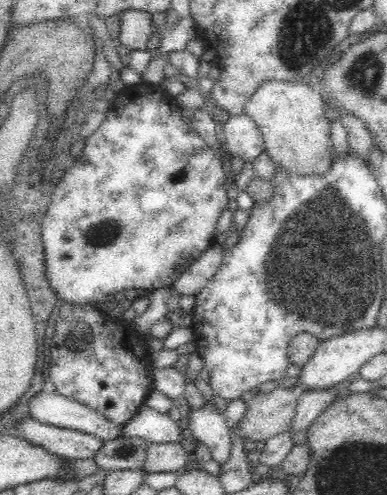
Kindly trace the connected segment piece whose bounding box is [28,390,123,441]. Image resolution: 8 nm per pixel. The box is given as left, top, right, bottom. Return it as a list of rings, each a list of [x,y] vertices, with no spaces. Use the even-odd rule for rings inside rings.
[[[40,390],[28,402],[30,418],[50,426],[78,430],[103,441],[120,437],[122,425],[106,421],[92,408],[61,394]]]

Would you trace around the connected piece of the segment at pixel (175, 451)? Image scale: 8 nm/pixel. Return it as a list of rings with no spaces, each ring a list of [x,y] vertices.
[[[156,442],[148,444],[143,469],[149,475],[181,473],[189,461],[188,452],[177,442]]]

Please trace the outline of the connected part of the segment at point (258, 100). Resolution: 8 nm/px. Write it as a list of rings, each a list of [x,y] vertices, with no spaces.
[[[264,80],[252,92],[246,101],[243,113],[248,115],[260,129],[265,142],[265,150],[274,161],[276,167],[284,169],[286,173],[302,174],[310,177],[311,174],[324,174],[332,167],[333,147],[330,141],[330,119],[325,115],[325,102],[317,88],[300,80],[280,81]]]

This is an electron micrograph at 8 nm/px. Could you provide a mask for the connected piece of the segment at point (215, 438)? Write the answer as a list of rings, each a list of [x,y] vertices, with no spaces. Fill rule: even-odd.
[[[205,404],[189,414],[183,426],[186,437],[196,440],[208,454],[209,460],[226,463],[231,454],[230,428],[227,420],[213,404]]]

